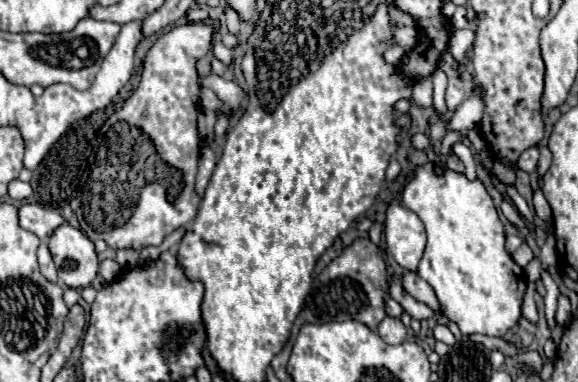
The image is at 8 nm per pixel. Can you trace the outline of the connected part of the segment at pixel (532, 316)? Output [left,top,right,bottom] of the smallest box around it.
[522,282,538,322]

